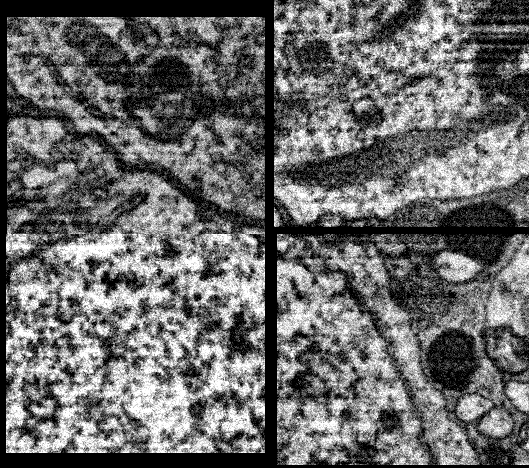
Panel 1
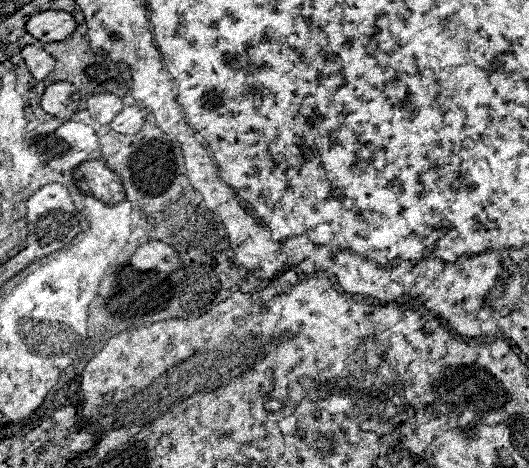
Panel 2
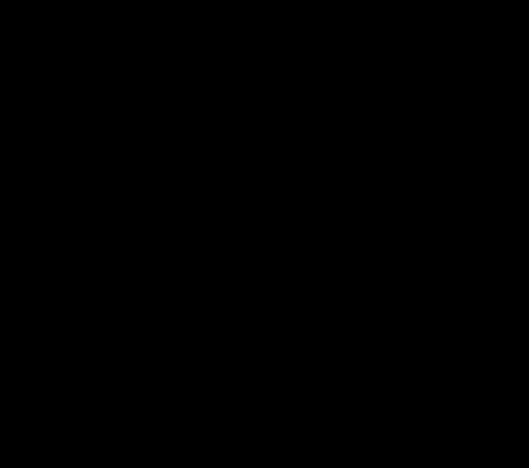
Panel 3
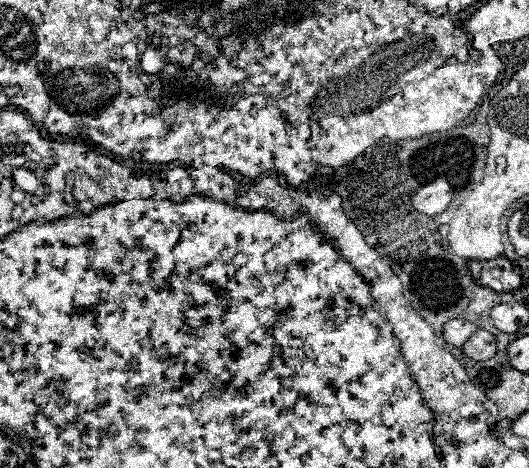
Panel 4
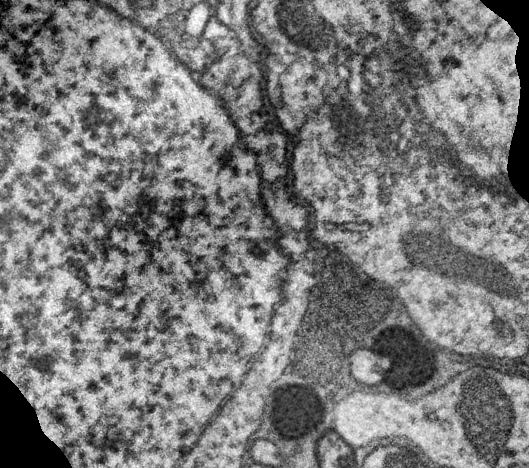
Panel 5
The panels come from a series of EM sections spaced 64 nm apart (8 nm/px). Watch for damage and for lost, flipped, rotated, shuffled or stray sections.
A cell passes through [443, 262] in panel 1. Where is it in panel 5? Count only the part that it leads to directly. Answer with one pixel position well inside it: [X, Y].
[367, 368]

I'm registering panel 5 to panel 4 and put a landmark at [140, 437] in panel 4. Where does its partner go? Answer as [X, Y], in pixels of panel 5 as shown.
[13, 226]

